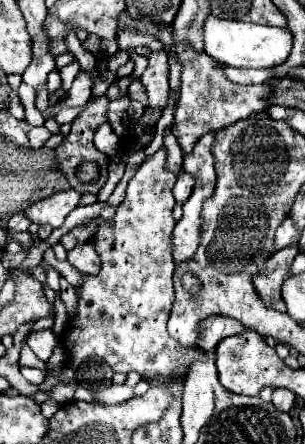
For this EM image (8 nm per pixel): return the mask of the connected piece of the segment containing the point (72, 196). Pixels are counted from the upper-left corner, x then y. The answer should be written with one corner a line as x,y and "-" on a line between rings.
67,189
33,203
31,207
25,209
25,215
37,225
61,227
65,217
79,205
79,201
81,201
81,193
75,189

